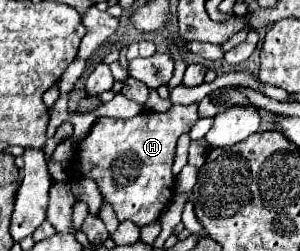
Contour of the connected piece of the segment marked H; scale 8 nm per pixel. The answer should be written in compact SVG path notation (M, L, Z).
M198 103L172 105L164 113L144 111L132 119L102 117L92 125L84 141L80 141L76 161L72 163L72 177L94 179L102 197L114 207L118 221L130 219L138 227L150 225L160 219L172 199L176 141L188 133L198 119Z

